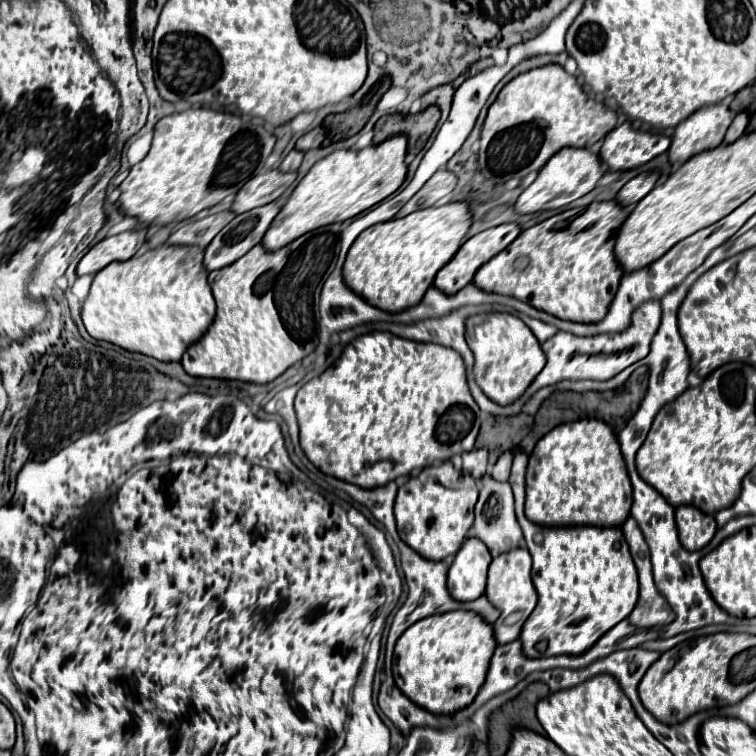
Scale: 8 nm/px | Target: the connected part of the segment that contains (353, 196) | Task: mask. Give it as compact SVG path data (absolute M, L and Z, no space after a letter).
M398 136L384 140L378 146L368 146L360 152L336 150L324 160L316 162L310 168L310 172L300 180L300 184L294 188L288 202L282 206L282 210L266 230L262 238L264 250L276 252L306 232L354 218L360 212L376 206L390 194L394 194L406 178L404 156L406 156L406 138Z

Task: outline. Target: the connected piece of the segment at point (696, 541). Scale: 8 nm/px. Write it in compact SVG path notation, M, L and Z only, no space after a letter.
M694 506L676 508L676 526L680 542L686 550L702 550L716 534L714 516L694 510Z

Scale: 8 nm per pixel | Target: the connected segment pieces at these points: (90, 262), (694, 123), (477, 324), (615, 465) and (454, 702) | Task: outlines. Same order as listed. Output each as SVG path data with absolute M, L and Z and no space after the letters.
M140 228L140 230L130 230L130 232L122 232L122 234L100 240L78 262L76 274L78 276L96 274L96 272L100 272L104 266L108 266L112 262L130 260L136 254L136 250L144 244L144 238L146 238L146 230Z
M726 104L706 106L686 118L686 122L678 124L672 136L672 144L668 148L668 158L672 166L684 164L692 156L710 150L722 144L722 138L732 122L734 114Z
M506 312L480 314L466 322L466 342L474 352L474 380L480 390L496 404L508 406L518 400L546 364L546 354L532 330L516 316Z
M602 420L556 426L538 440L526 472L526 518L538 526L620 528L632 506L632 486L618 440Z
M450 612L416 622L394 648L392 674L400 692L432 714L454 714L472 704L484 684L490 658L496 650L494 632L478 614Z

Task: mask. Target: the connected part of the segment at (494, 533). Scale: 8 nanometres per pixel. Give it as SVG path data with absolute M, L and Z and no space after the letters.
M484 476L474 514L476 514L474 536L486 544L492 558L524 546L524 536L522 536L522 528L518 526L518 520L514 514L514 496L512 496L512 488L508 482L492 482L490 476Z

